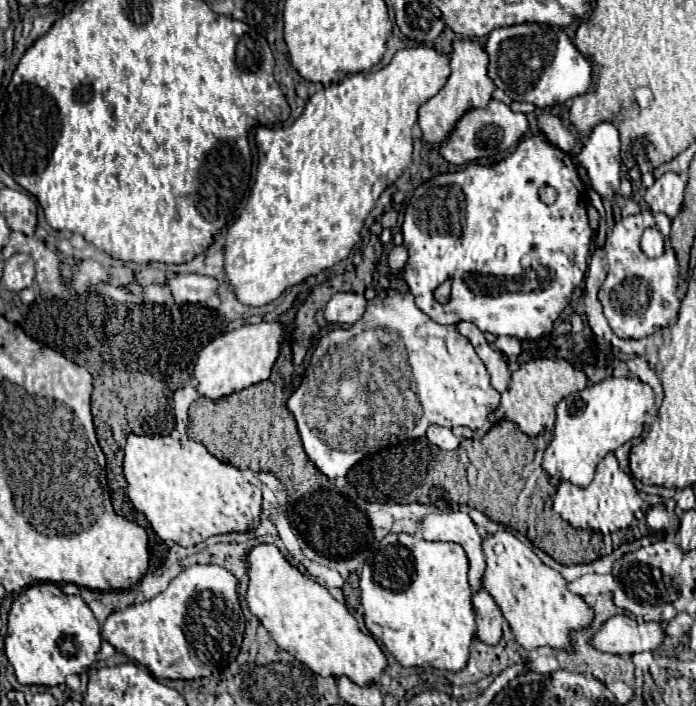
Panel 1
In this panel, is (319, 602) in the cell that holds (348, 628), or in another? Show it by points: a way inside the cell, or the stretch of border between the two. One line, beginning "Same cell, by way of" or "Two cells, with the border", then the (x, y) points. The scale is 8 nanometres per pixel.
Same cell, by way of (336, 612)

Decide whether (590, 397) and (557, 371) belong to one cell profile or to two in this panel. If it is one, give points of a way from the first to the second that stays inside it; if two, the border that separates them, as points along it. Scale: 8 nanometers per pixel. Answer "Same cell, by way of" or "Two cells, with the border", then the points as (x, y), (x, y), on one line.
Two cells, with the border (551, 430), (555, 426), (558, 403), (562, 399), (585, 389), (588, 383)

